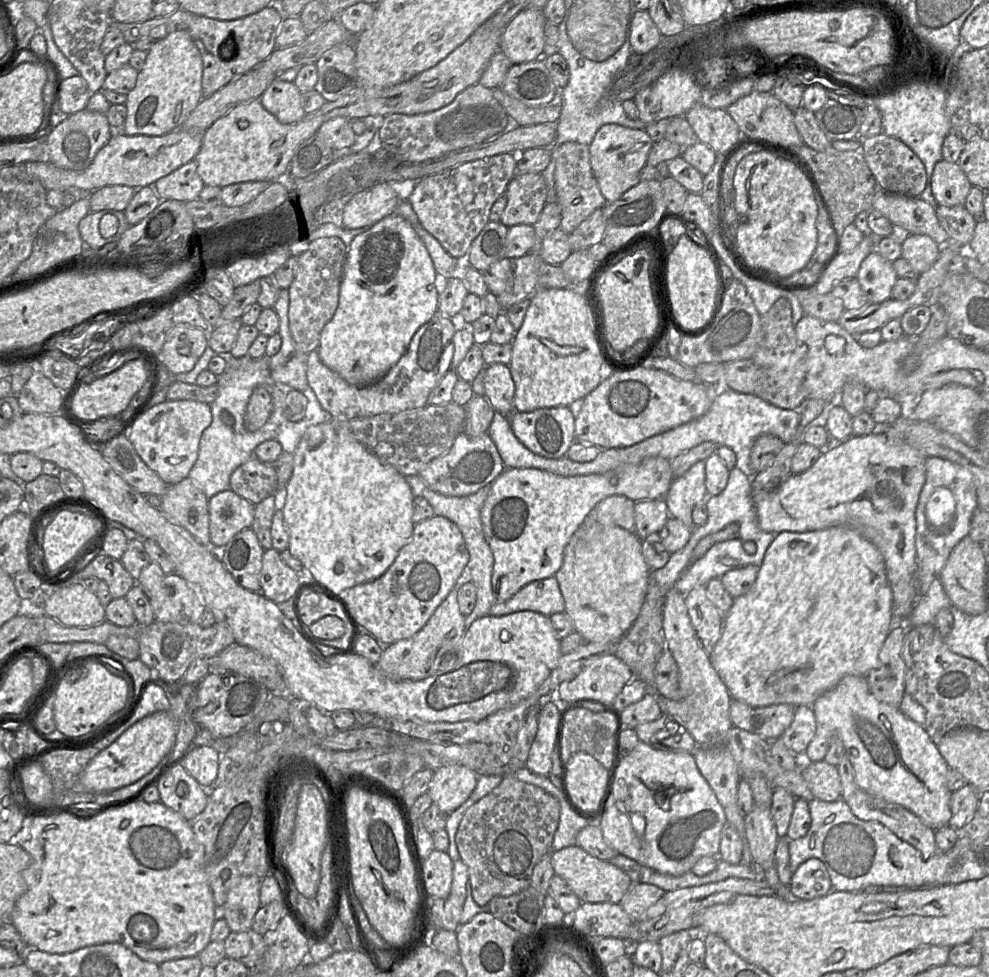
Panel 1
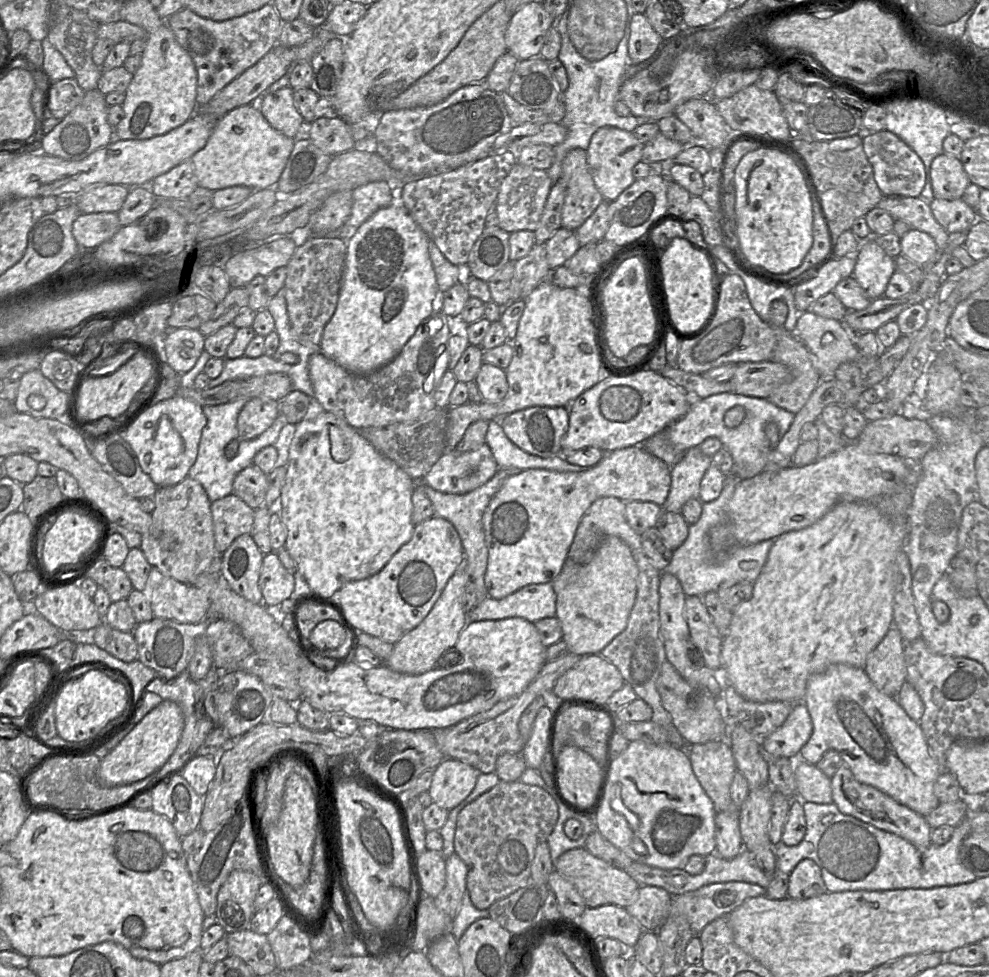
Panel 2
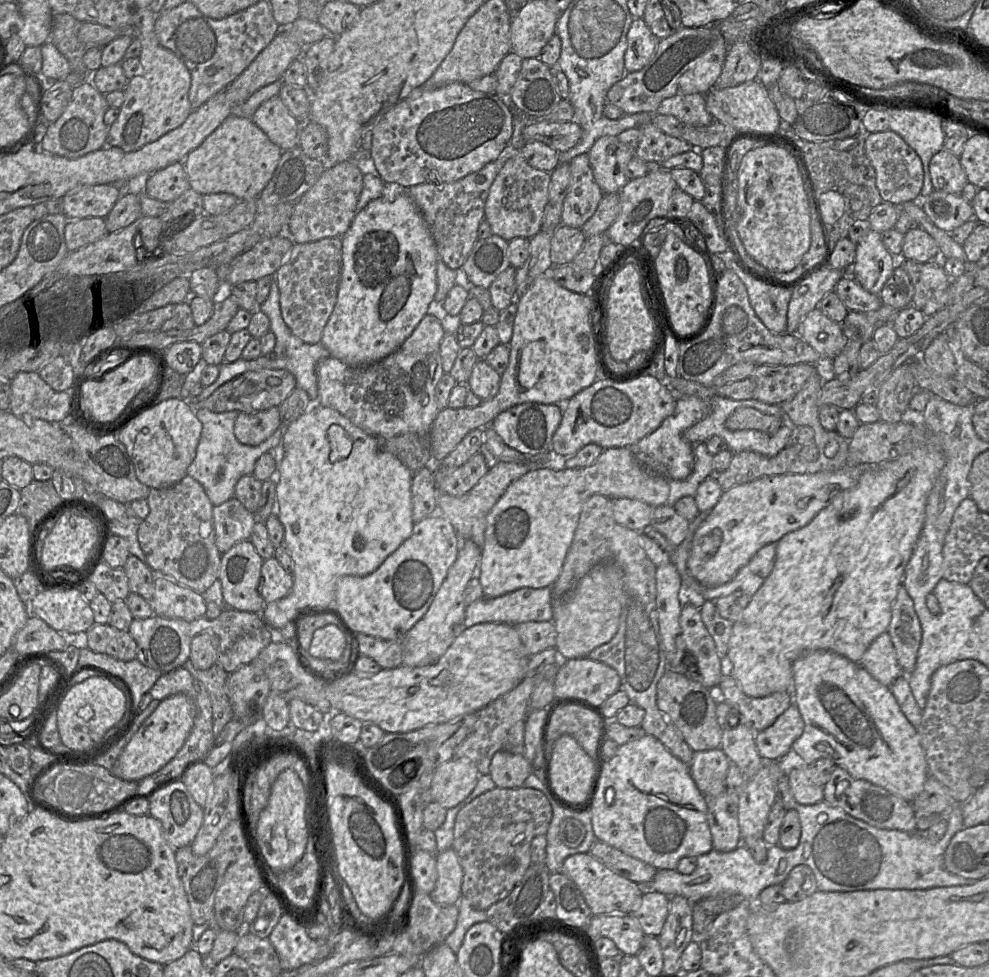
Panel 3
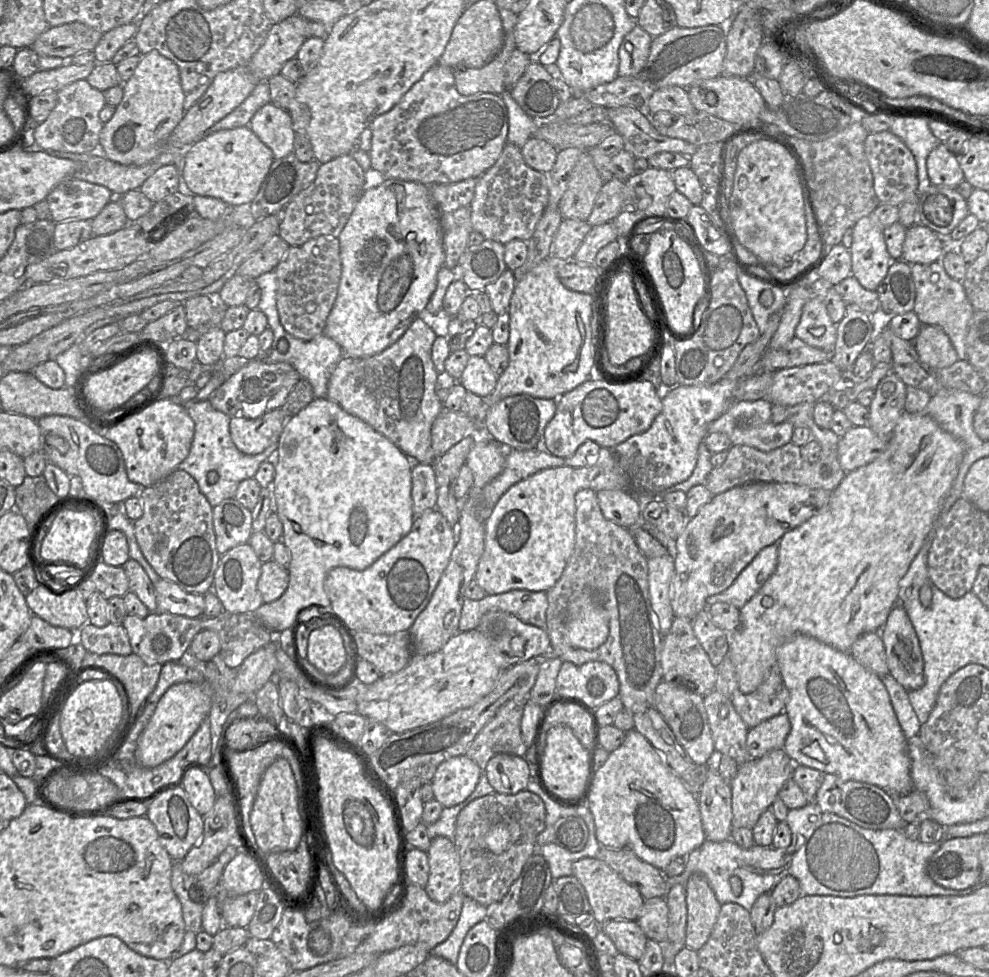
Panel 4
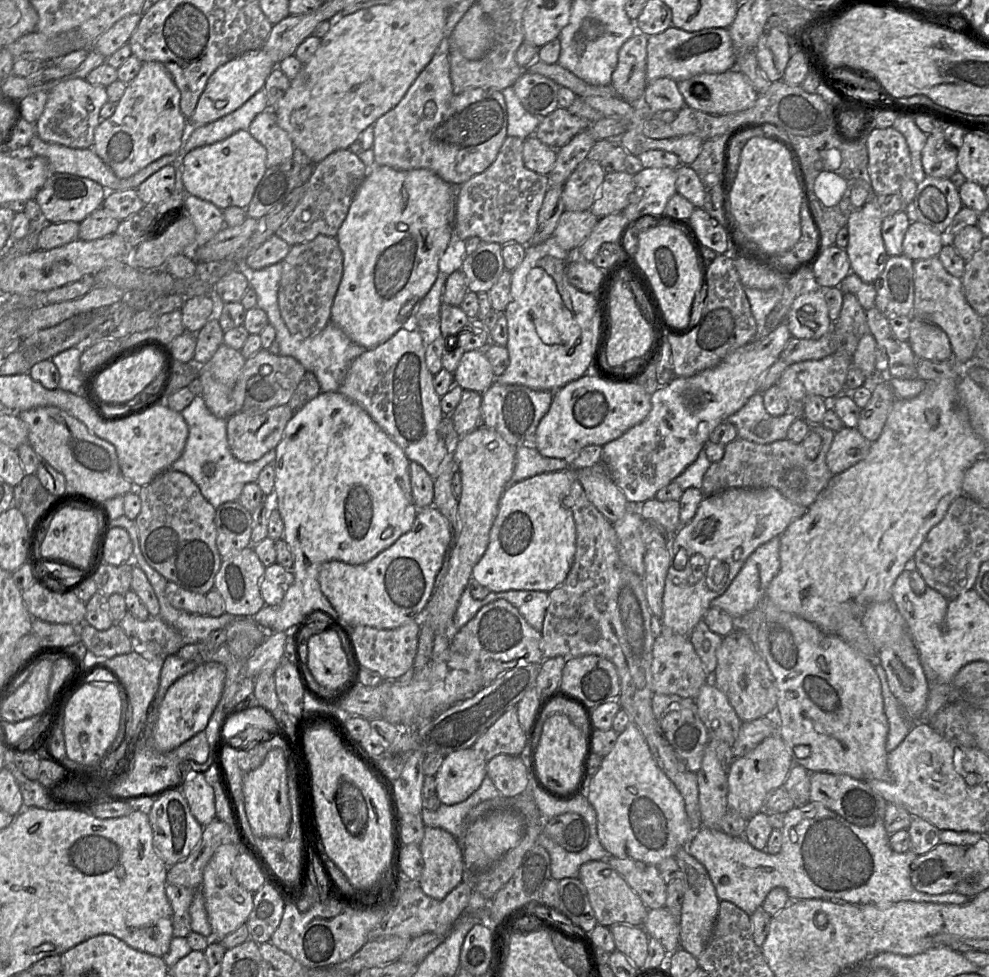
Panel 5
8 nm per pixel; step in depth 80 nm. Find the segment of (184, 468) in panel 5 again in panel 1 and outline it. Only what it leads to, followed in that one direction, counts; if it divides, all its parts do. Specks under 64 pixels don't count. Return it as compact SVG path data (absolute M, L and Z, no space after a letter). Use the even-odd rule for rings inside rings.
M266 356L254 359L226 357L225 371L218 376L218 396L209 406L212 422L200 438L198 458L190 470L188 477L210 499L216 494L230 490L230 477L242 464L253 457L255 448L264 441L275 439L277 429L284 420L284 403L288 393L284 393L271 377L269 360ZM265 386L272 397L273 411L267 422L257 431L249 432L244 427L244 416L253 390Z

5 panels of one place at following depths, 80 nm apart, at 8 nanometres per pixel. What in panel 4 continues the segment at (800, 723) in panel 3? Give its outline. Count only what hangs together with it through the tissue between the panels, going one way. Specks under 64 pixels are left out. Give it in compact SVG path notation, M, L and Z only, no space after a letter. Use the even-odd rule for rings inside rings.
M784 712L750 728L746 746L751 758L760 758L772 750L784 748L790 730L790 721Z

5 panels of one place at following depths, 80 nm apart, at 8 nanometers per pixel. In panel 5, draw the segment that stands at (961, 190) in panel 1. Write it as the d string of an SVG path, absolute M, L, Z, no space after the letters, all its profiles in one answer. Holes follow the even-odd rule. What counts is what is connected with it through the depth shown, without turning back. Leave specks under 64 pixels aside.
M943 131L927 135L922 150L922 164L926 175L950 179L958 171L957 148L949 144Z

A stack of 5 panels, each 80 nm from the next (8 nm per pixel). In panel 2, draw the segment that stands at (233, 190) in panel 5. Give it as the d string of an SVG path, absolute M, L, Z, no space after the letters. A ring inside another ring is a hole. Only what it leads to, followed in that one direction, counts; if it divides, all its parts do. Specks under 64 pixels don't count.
M247 104L225 114L206 145L190 159L199 187L216 191L241 185L260 190L275 187L294 144L295 139L285 136L268 123L258 105Z

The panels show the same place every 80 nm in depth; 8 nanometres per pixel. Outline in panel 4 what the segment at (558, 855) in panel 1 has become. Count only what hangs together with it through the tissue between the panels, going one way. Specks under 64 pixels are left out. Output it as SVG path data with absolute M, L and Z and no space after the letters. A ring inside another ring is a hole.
M582 858L572 865L573 875L584 887L592 908L595 925L613 919L636 920L640 917L645 899L637 888L626 882L608 864L598 858Z

